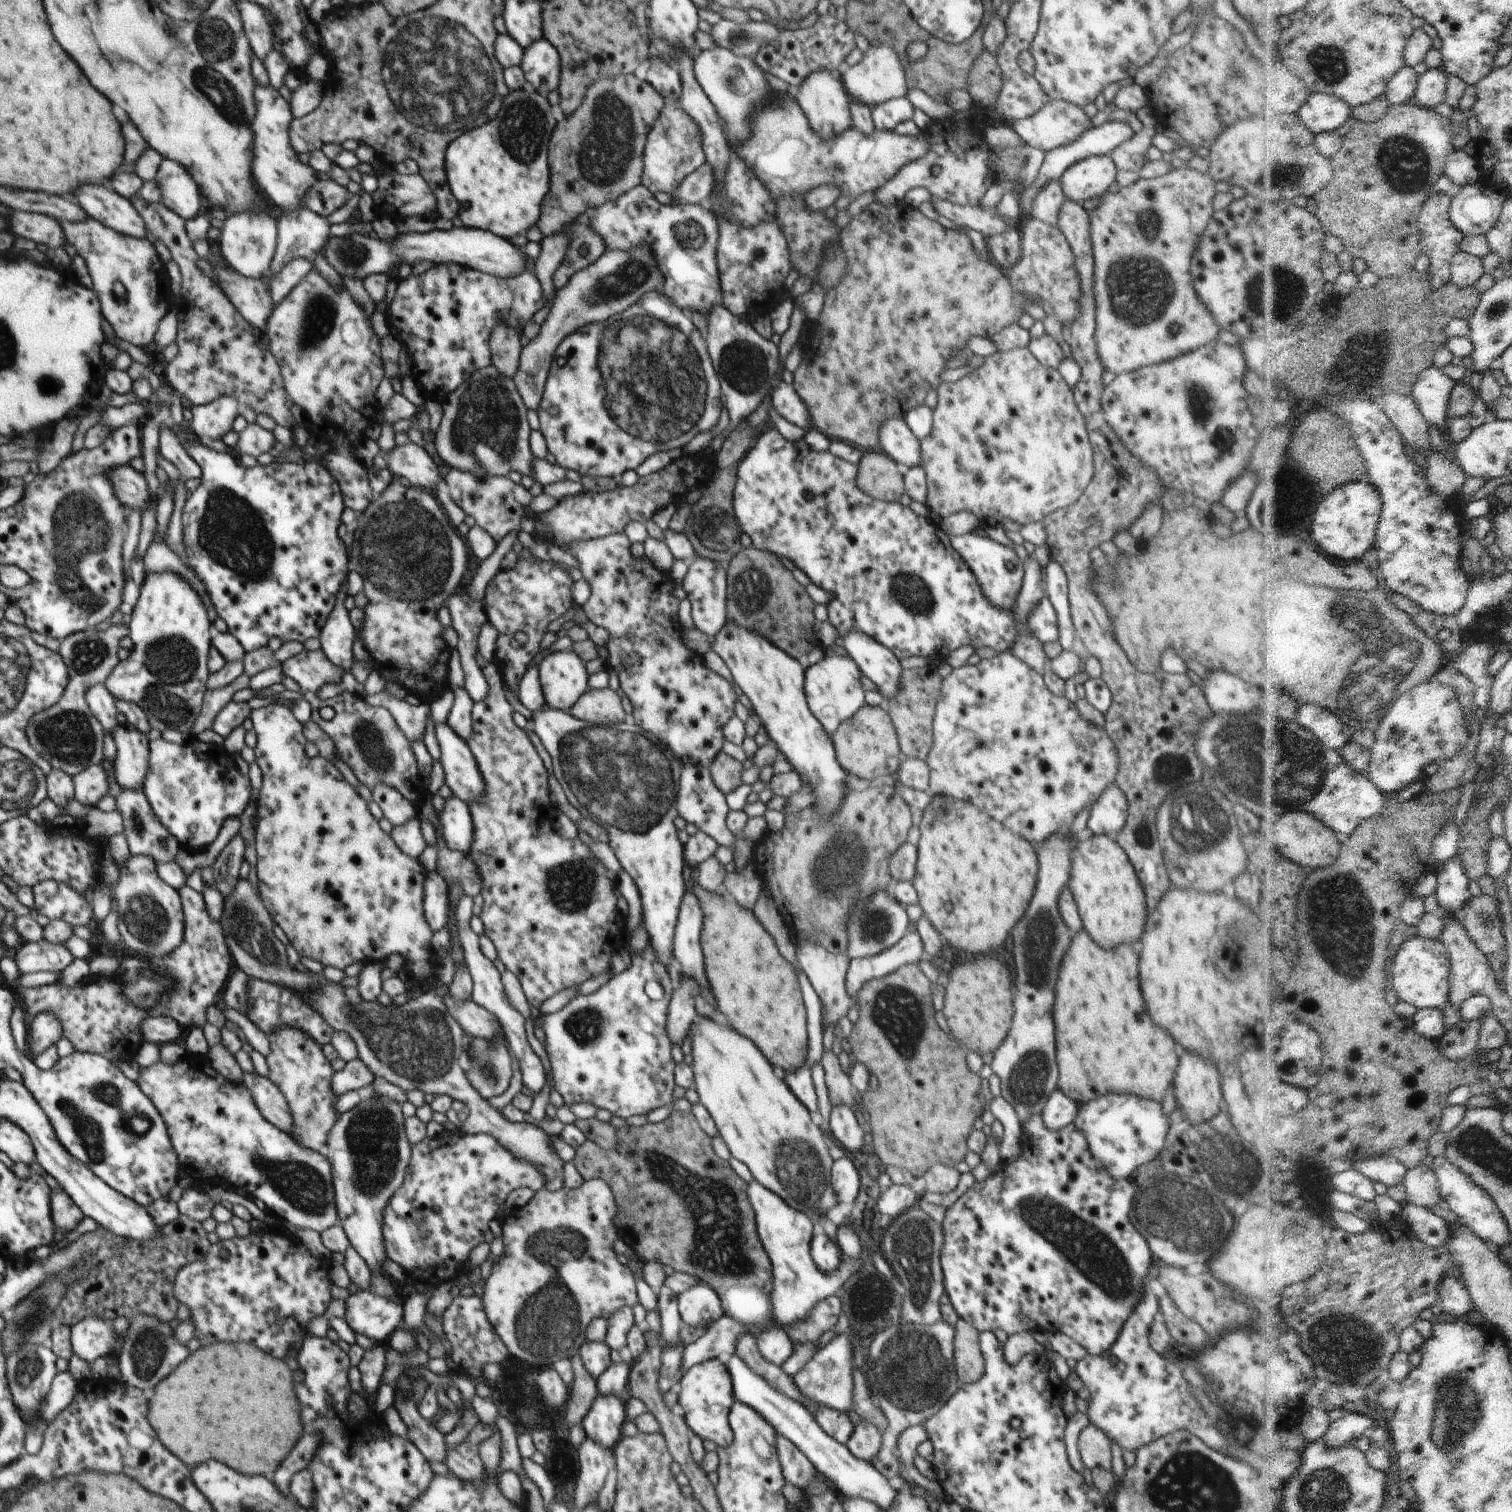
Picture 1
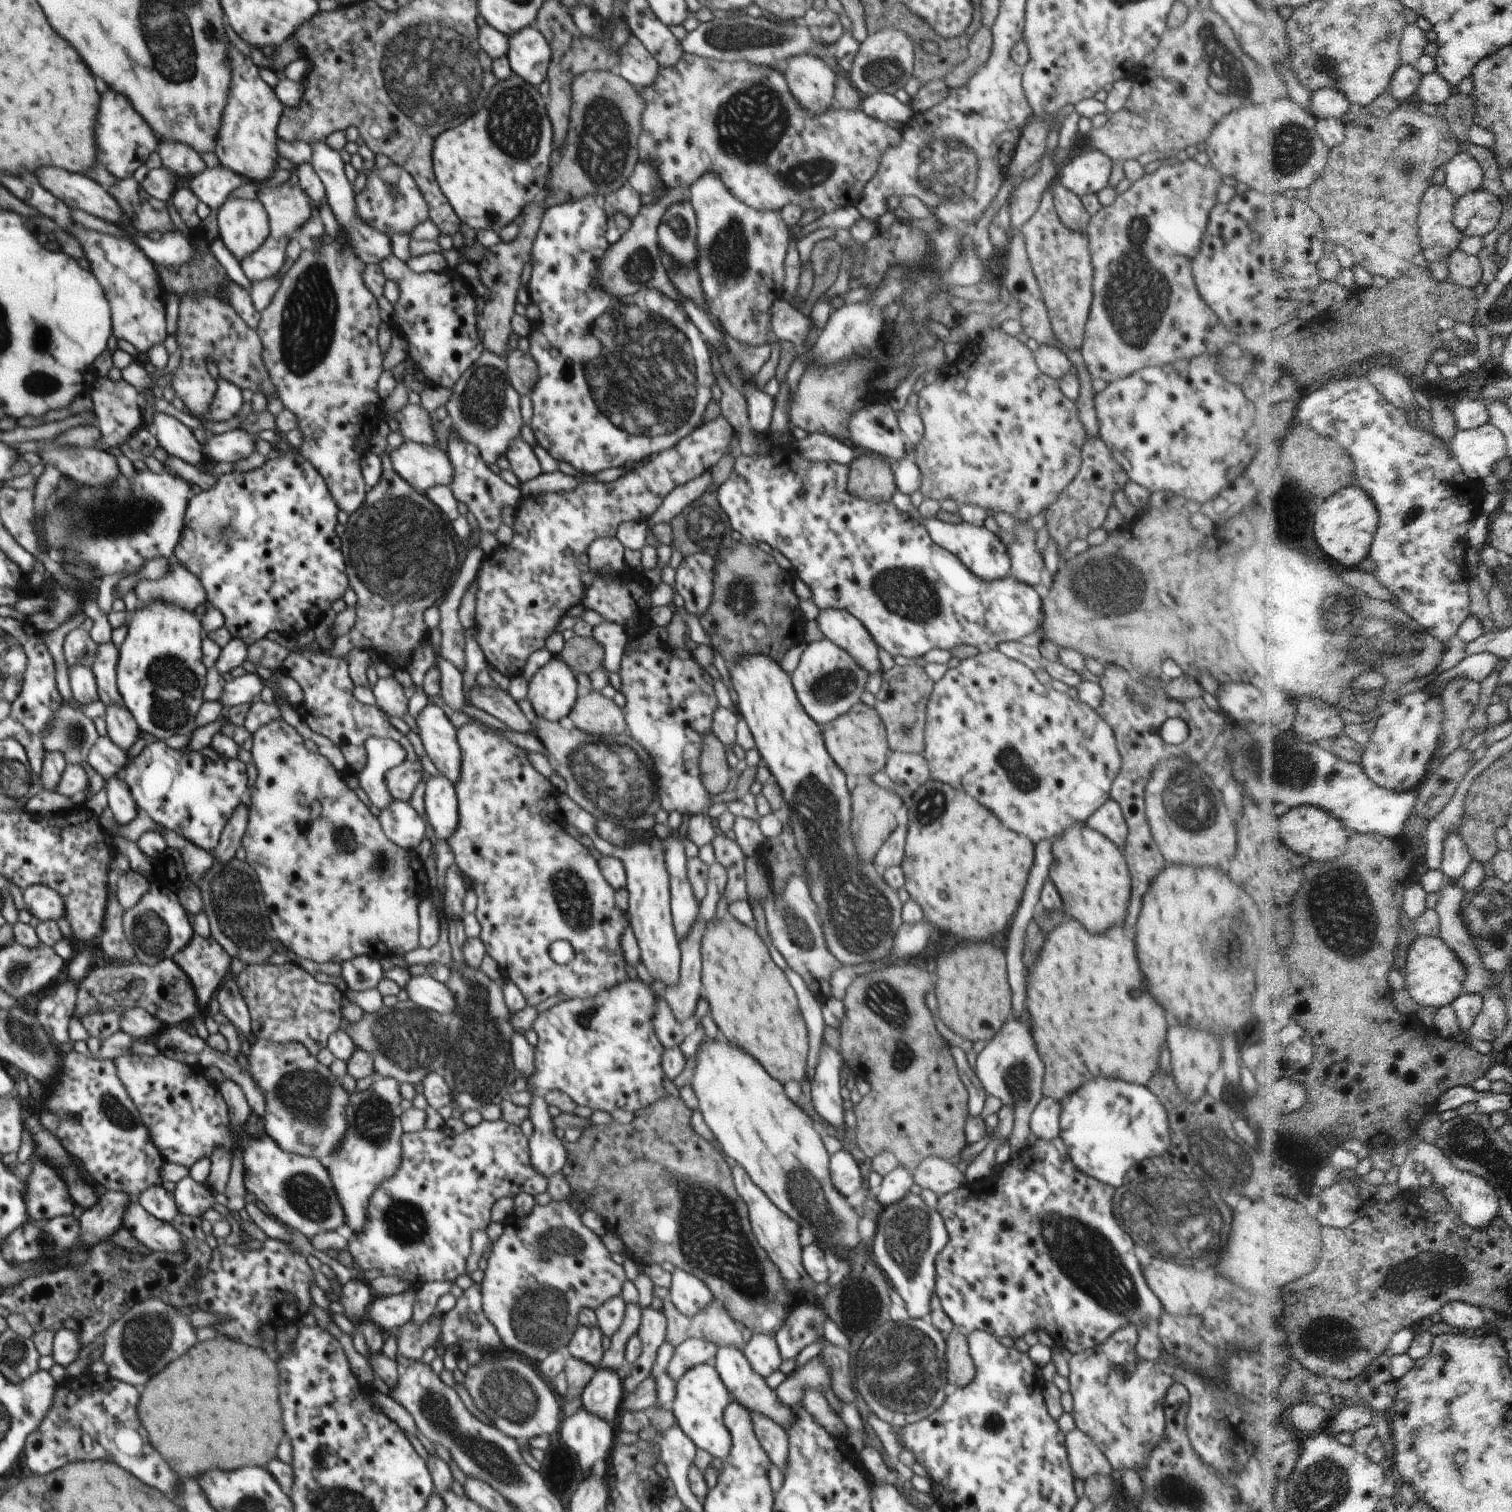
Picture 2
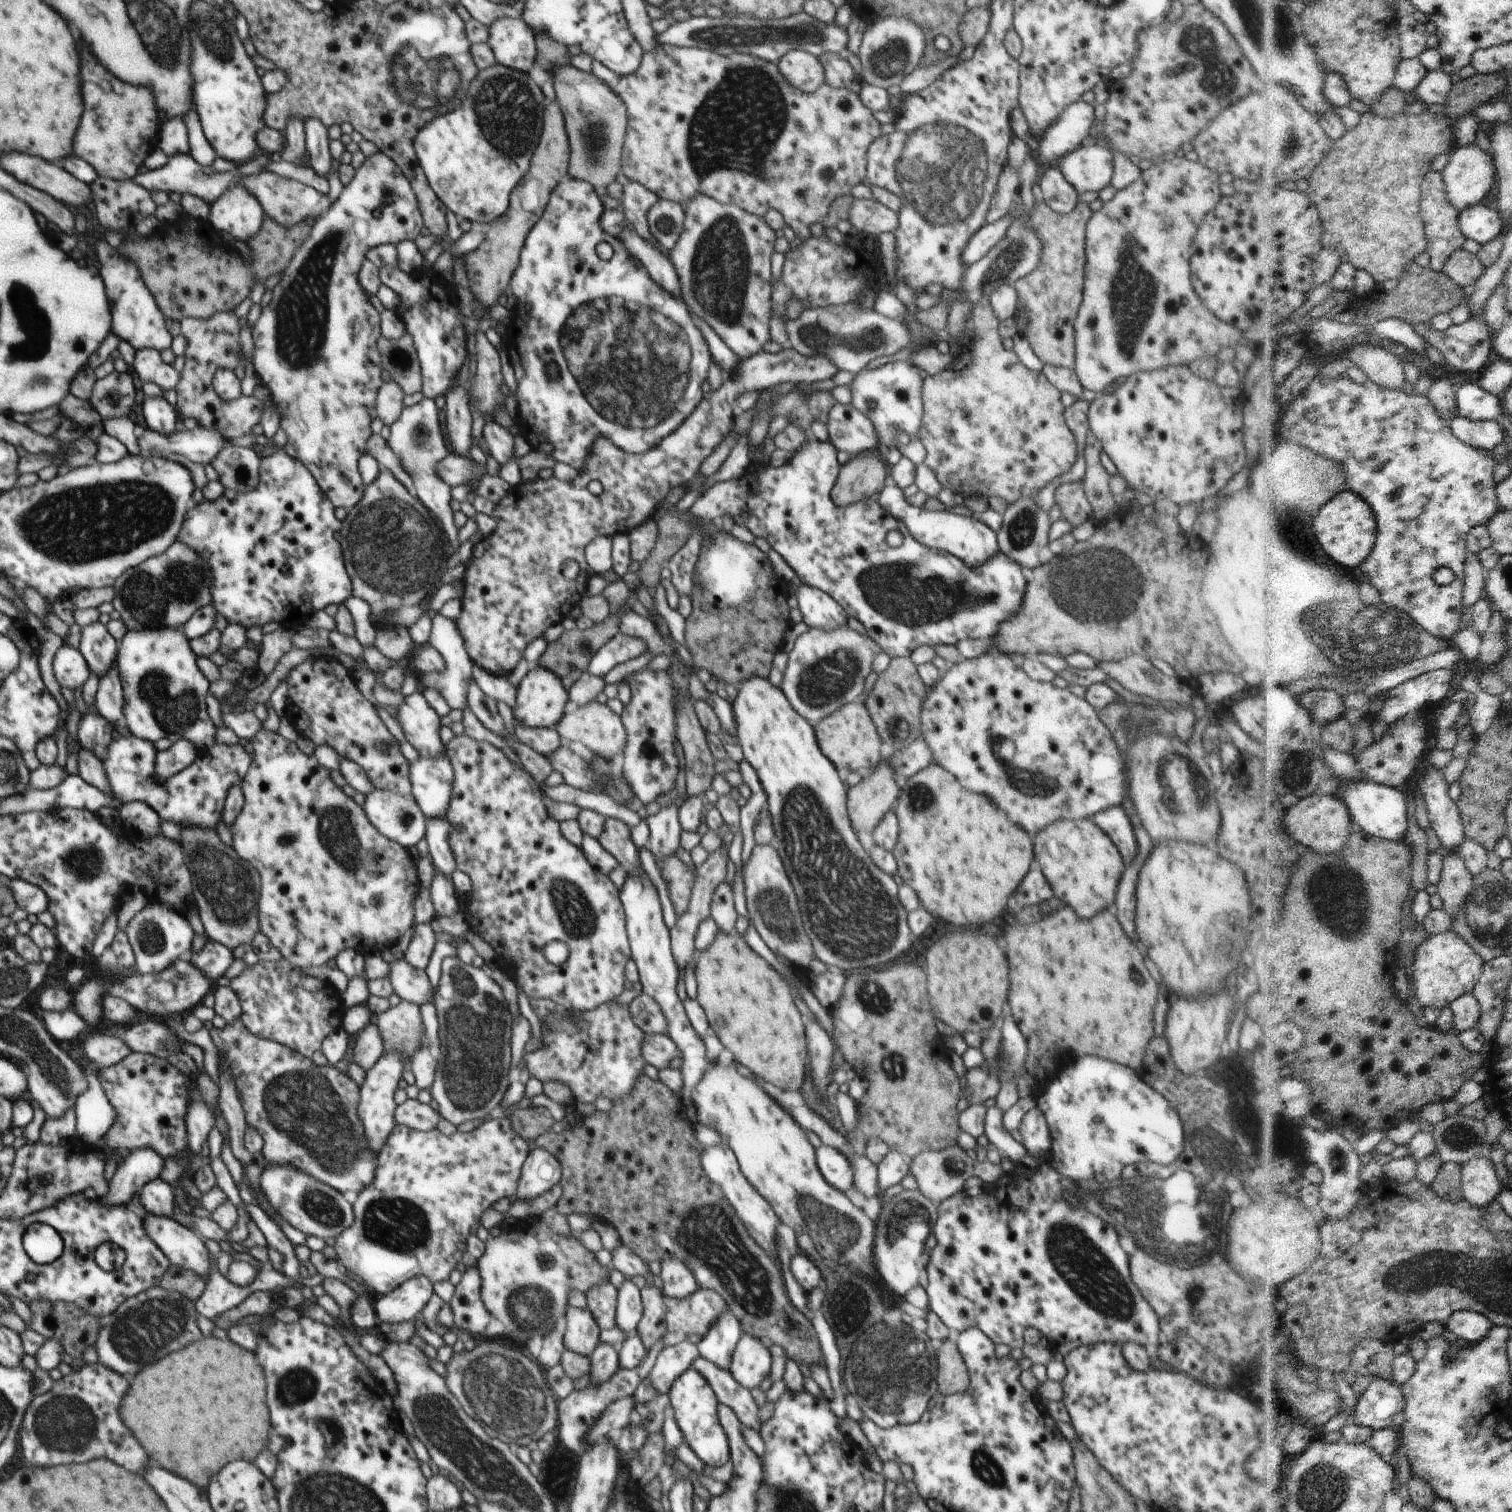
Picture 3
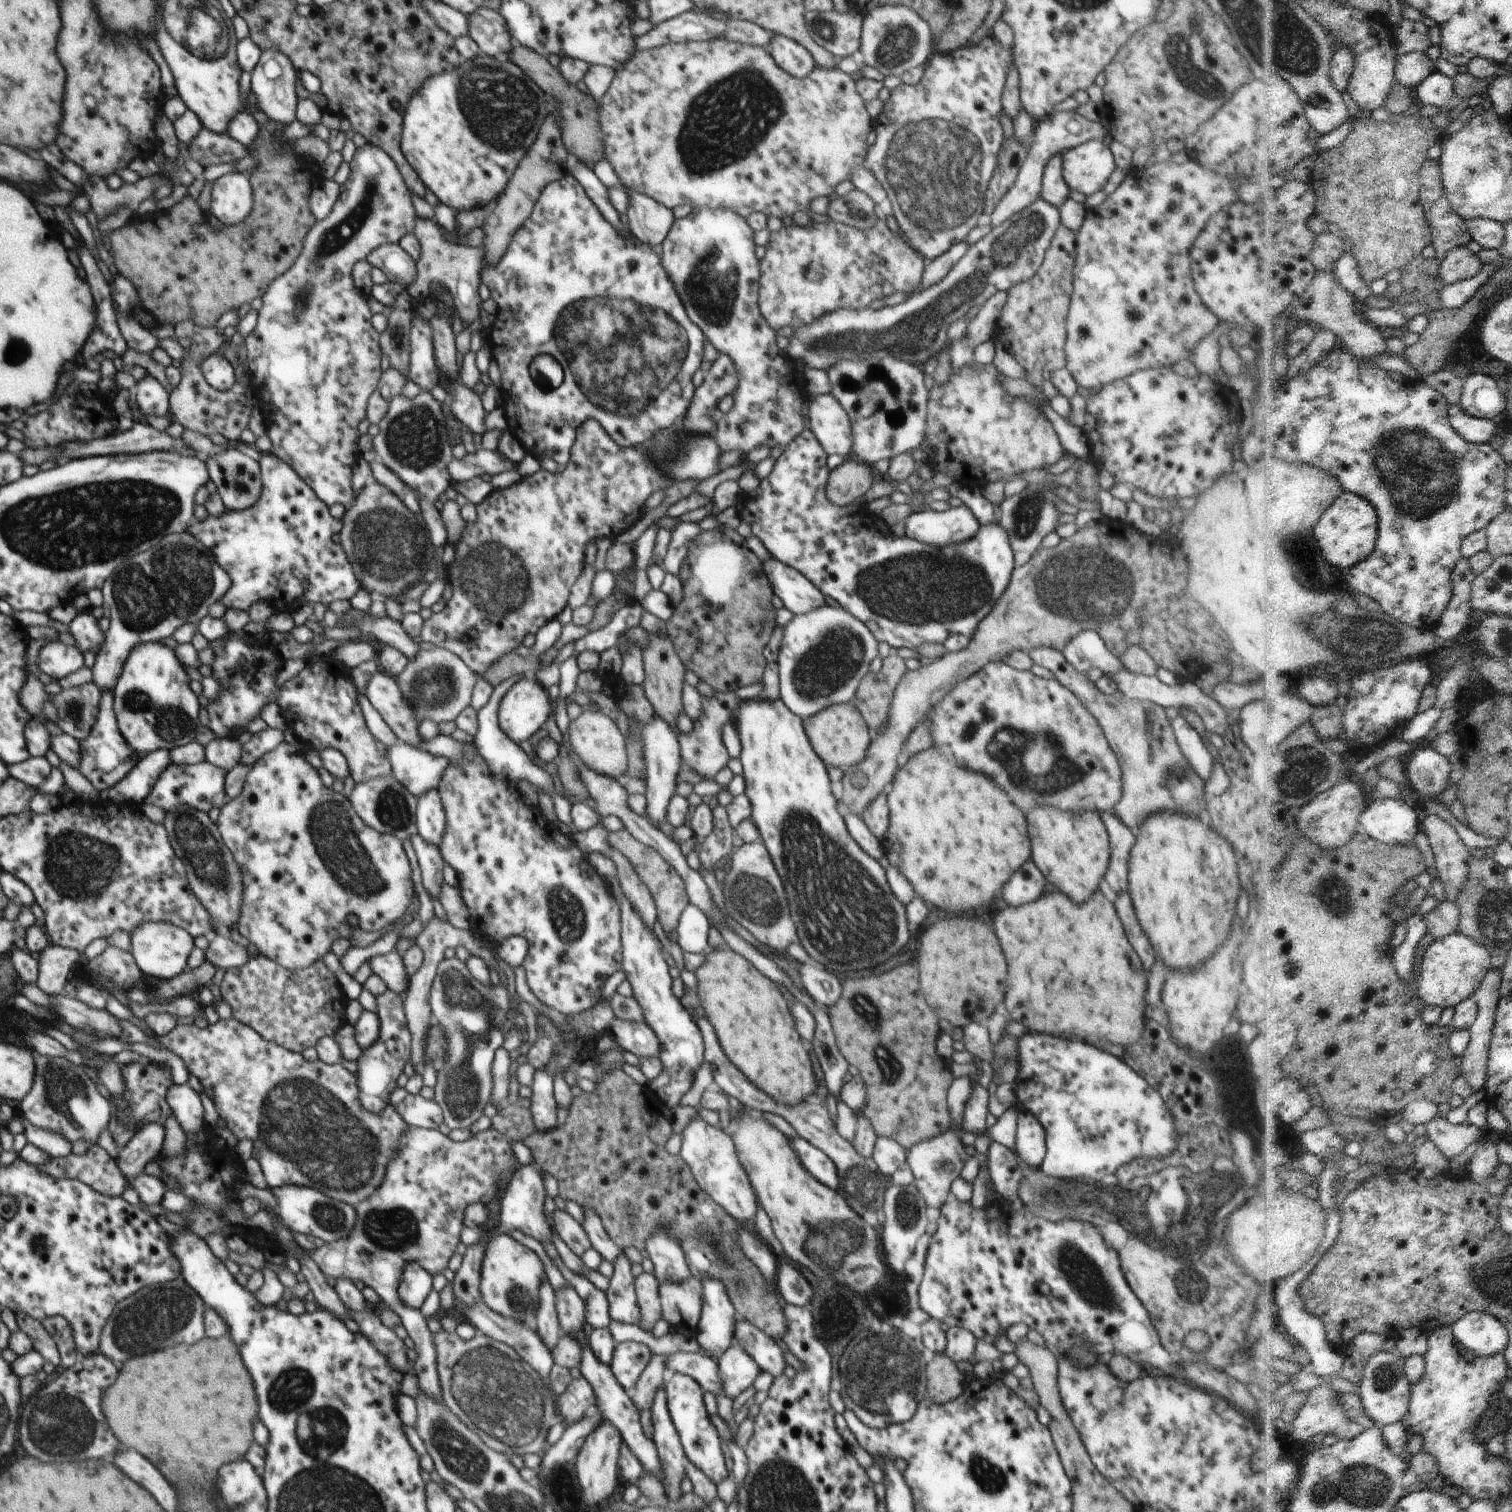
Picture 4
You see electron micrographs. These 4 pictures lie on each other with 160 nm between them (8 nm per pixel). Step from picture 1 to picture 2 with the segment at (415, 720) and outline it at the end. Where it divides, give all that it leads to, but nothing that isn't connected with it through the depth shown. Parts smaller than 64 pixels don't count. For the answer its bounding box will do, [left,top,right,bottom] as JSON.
[371,676,408,718]

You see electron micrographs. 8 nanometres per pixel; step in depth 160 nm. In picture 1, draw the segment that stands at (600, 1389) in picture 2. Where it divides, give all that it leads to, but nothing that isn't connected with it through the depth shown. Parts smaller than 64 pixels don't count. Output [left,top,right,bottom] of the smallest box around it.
[581,1394,628,1451]

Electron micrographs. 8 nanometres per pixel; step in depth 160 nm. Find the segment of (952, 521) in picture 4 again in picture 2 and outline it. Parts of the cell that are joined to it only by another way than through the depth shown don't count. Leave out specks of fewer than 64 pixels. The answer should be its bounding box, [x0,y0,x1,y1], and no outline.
[890,490,1011,581]

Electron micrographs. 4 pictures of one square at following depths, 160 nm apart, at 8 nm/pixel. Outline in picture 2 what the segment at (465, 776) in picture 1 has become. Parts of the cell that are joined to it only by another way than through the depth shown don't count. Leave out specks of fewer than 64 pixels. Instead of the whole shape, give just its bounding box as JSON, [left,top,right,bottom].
[416,702,461,785]

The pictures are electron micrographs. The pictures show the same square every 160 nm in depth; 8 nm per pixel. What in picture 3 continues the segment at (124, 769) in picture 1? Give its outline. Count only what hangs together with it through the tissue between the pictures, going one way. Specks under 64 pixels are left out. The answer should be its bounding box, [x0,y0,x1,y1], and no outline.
[95,664,123,728]

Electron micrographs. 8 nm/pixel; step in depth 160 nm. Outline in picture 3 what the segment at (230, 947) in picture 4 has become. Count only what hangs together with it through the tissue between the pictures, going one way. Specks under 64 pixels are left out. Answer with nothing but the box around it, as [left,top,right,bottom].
[185,939,235,986]

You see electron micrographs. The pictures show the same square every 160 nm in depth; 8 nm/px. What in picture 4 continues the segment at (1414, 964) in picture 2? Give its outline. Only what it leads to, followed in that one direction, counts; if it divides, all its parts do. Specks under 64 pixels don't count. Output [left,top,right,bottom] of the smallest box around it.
[1417,932,1493,1009]

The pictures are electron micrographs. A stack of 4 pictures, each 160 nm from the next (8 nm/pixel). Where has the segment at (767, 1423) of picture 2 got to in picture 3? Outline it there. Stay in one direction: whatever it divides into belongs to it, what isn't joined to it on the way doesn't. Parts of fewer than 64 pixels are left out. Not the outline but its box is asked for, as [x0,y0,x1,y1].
[691,1357,763,1432]

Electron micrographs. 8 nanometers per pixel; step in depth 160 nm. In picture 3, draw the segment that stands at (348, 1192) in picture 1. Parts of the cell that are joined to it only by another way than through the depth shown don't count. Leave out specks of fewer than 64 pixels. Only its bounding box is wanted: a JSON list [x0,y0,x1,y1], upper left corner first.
[357,1053,406,1156]

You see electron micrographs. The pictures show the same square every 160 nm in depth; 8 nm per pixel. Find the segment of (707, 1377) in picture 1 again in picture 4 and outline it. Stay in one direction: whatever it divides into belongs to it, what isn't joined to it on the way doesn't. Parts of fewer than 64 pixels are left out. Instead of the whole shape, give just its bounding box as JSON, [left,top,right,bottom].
[664,1373,728,1484]

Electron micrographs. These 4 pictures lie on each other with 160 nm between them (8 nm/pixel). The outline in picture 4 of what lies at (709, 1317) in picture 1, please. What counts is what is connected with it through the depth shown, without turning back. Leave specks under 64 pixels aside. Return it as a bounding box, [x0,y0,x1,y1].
[645,1226,691,1283]

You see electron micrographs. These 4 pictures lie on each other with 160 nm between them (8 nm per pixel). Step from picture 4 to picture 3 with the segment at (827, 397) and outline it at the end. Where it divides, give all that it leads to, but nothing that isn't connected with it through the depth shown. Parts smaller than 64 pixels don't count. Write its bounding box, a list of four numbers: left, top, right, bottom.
[827,403,879,456]

